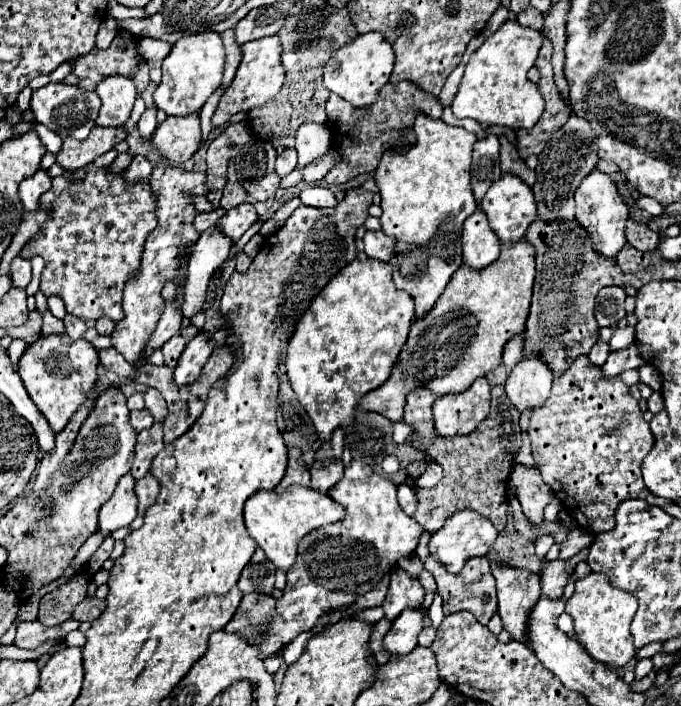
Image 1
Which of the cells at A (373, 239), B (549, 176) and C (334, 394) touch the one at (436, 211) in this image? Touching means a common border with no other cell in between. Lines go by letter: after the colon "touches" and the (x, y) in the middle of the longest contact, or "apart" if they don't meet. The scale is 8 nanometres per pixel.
A: touches (393, 242)
B: apart
C: touches (401, 289)

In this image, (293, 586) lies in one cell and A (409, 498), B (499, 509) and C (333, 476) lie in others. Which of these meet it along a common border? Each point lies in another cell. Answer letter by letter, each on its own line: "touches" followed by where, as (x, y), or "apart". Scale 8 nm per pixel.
A: touches (399, 504)
B: touches (419, 522)
C: touches (337, 481)

